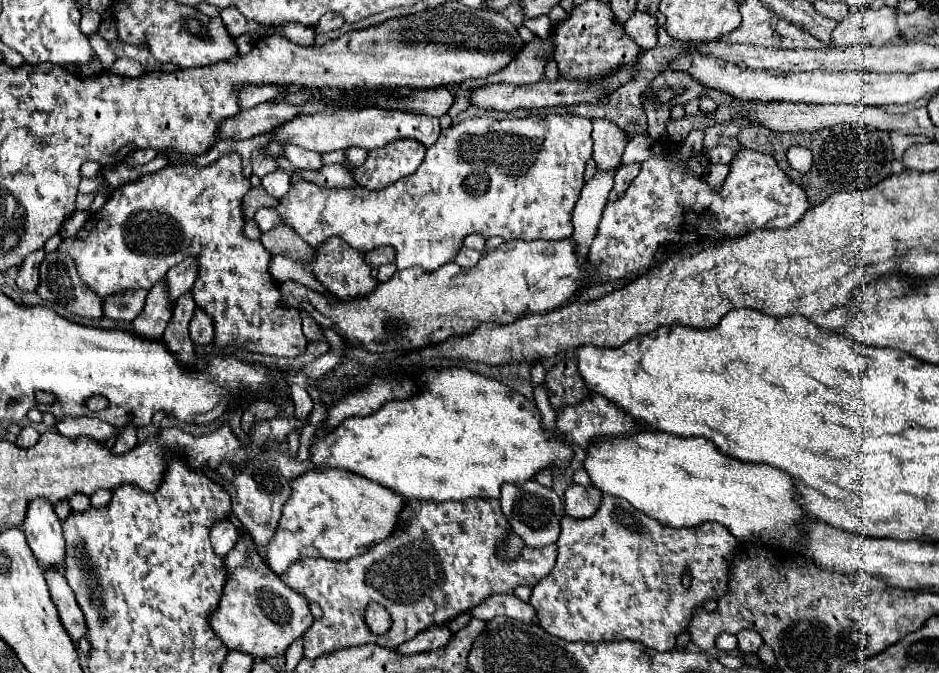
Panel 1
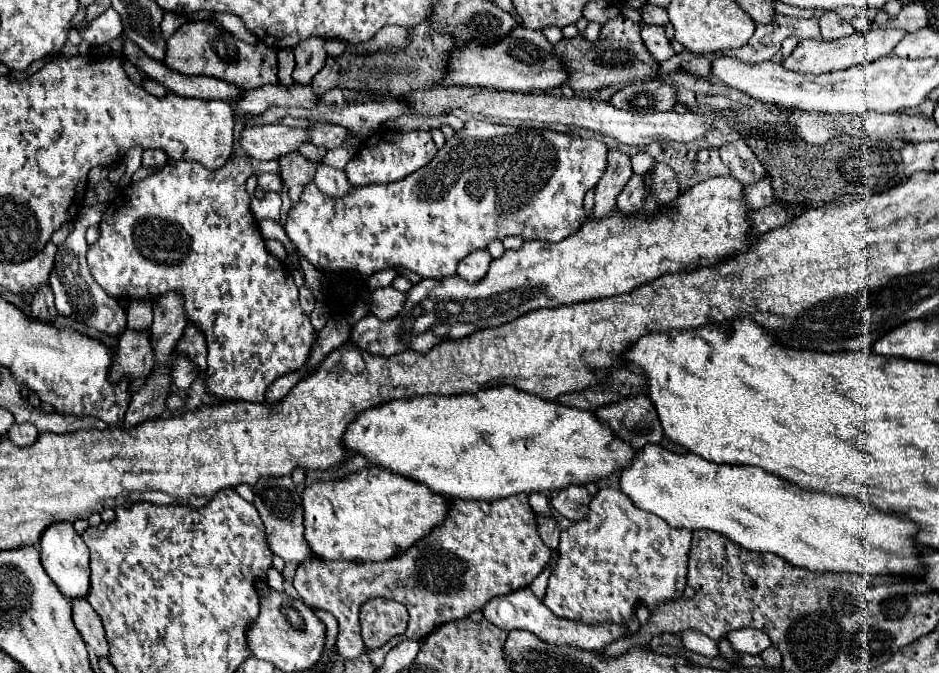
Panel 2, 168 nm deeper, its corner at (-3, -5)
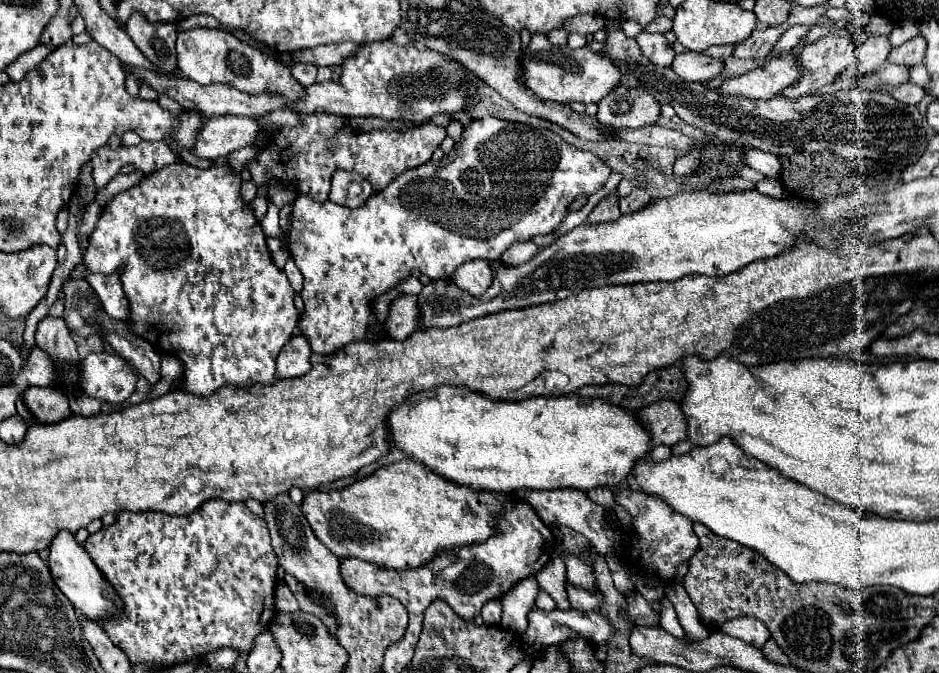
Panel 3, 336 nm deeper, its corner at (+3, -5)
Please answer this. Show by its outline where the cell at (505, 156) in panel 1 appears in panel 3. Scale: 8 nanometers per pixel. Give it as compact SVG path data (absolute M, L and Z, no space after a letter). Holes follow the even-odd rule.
M483 117L483 119L473 119L463 127L463 135L459 139L459 143L455 143L455 147L451 149L451 153L443 155L441 161L427 161L411 171L405 171L403 175L397 175L385 189L375 191L371 195L371 199L367 199L367 203L363 203L357 209L349 209L349 207L339 207L337 203L325 201L319 203L307 195L297 195L295 199L295 211L293 211L293 219L291 219L291 235L287 237L287 249L291 251L291 257L295 259L295 265L299 267L299 271L303 273L303 303L305 303L305 313L301 317L301 331L303 335L309 339L313 353L321 353L327 355L331 351L337 351L339 347L353 343L353 341L377 341L381 339L383 333L383 325L377 323L377 319L371 313L371 301L389 291L393 285L397 285L401 279L405 279L413 269L419 269L423 275L427 275L431 281L439 281L439 279L449 279L455 271L455 267L459 267L465 261L471 259L491 259L497 261L499 255L513 243L517 241L527 241L533 235L549 235L553 233L565 219L565 215L569 213L569 205L577 195L593 195L595 191L599 191L605 181L611 175L611 167L607 167L607 163L603 163L603 159L599 159L595 153L591 151L583 151L577 149L575 145L565 143L557 133L553 131L545 131L541 133L541 137L533 135L531 141L517 133L517 131L509 131L509 121L497 119L497 117Z

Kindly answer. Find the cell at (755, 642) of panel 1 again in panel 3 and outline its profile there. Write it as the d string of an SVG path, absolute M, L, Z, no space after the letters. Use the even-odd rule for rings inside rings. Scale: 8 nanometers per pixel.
M737 617L737 619L731 619L727 623L721 625L721 631L731 635L731 637L737 637L757 649L763 647L763 643L771 637L767 627L759 621L759 619L753 619L753 617Z

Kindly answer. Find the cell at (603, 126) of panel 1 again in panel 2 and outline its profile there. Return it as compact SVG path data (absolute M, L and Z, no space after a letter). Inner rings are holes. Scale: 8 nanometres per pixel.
M611 149L607 159L609 159L609 169L601 177L601 183L597 183L595 187L595 207L593 207L595 217L607 217L617 209L615 207L617 195L633 175L629 155Z

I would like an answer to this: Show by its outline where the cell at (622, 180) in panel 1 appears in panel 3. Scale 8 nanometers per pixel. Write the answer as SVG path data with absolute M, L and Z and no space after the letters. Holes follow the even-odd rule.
M637 189L637 191L633 191L631 195L619 199L619 209L621 209L623 215L627 215L627 213L633 213L633 211L639 211L639 209L645 207L649 201L651 201L649 191Z

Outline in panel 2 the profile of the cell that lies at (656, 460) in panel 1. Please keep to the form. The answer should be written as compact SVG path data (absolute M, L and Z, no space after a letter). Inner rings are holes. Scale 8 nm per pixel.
M645 445L643 449L637 451L635 459L631 461L631 465L621 471L621 491L627 493L631 497L631 501L639 509L645 509L645 511L651 511L651 513L659 515L671 527L683 527L683 529L691 529L691 531L695 531L695 529L711 529L711 531L717 531L719 535L725 535L735 545L747 549L747 551L757 551L757 553L767 553L769 551L773 555L779 555L781 559L787 559L787 563L791 563L793 567L803 567L803 569L813 571L813 573L857 573L875 577L875 575L917 575L917 571L921 571L921 559L917 559L917 551L921 551L921 547L915 543L915 535L917 535L919 527L911 519L871 509L869 505L865 505L865 503L861 503L857 499L845 499L845 497L837 497L837 495L805 491L805 489L801 489L801 487L797 487L797 485L793 485L793 483L789 483L789 481L785 481L785 479L781 479L777 475L771 475L771 473L763 471L761 467L727 465L727 463L725 465L717 465L717 463L711 463L711 461L707 461L703 457L693 455L693 453L679 455L679 453L667 451L661 445Z

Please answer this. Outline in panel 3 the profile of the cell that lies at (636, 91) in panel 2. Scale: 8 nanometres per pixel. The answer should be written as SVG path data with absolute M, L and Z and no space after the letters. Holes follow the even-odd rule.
M615 87L597 103L597 119L605 125L637 129L653 125L659 119L659 103L641 89Z

